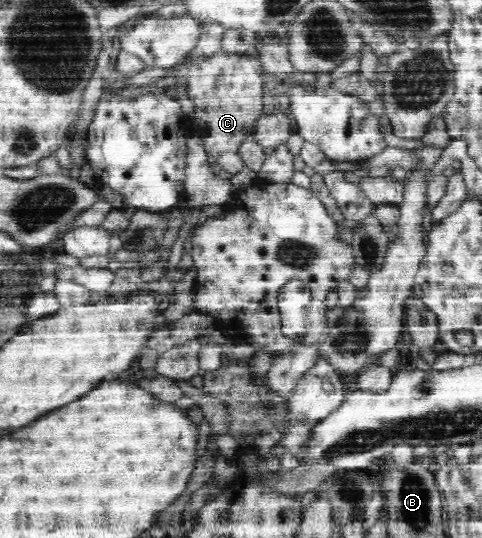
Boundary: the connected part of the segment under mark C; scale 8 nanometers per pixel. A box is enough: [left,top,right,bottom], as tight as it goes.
[167,53,265,173]

